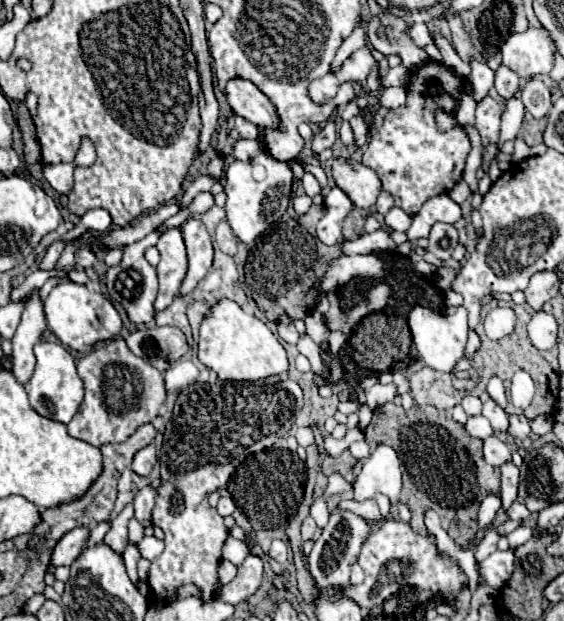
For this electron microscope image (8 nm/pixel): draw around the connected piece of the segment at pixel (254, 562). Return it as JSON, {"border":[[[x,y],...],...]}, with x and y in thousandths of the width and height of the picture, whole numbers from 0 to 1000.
{"border":[[[447,892],[422,915],[422,924],[415,928],[415,934],[394,947],[387,966],[408,969],[408,973],[433,969],[436,963],[443,963],[461,947],[465,924],[468,924],[468,905],[457,895]]]}

